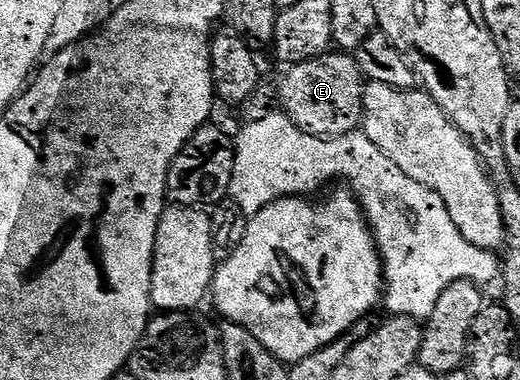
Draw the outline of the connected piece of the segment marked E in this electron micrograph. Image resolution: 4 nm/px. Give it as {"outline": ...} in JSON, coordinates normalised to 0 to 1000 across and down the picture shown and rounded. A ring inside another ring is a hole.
{"outline":[[[640,132],[604,158],[562,171],[550,189],[556,192],[540,211],[538,282],[569,337],[600,358],[631,363],[685,347],[696,334],[698,203],[677,145]]]}

